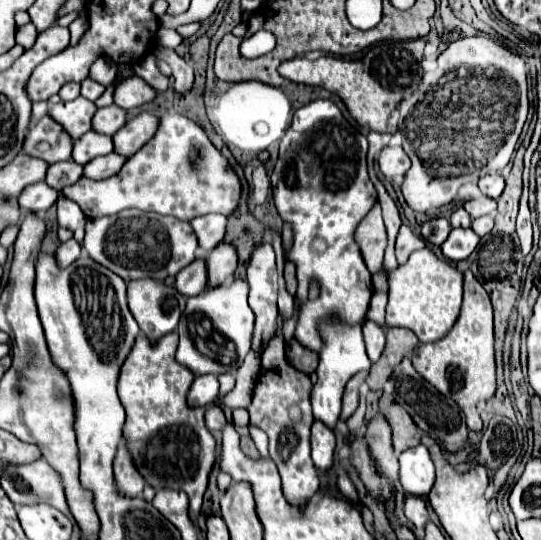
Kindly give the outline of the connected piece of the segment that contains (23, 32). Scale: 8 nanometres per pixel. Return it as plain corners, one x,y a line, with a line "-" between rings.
27,24
27,26
21,26
17,30
17,44
21,44
23,48
31,48
33,42
37,38
37,30
33,24

